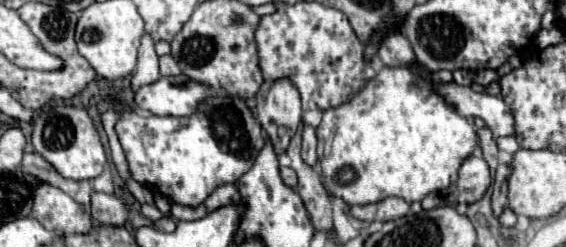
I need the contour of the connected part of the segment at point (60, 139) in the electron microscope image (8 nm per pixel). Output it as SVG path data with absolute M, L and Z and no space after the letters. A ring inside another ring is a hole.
M46 105L32 119L32 145L38 155L42 155L54 169L74 181L94 179L104 171L106 151L102 143L102 135L98 133L92 117L84 107L70 105Z

